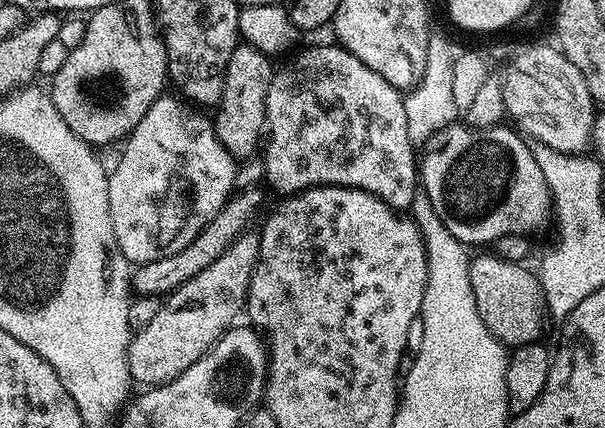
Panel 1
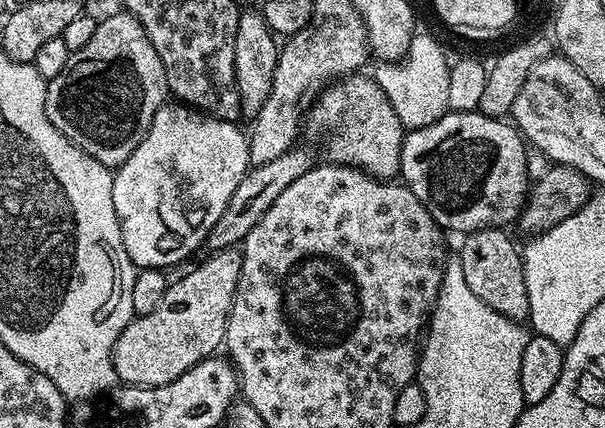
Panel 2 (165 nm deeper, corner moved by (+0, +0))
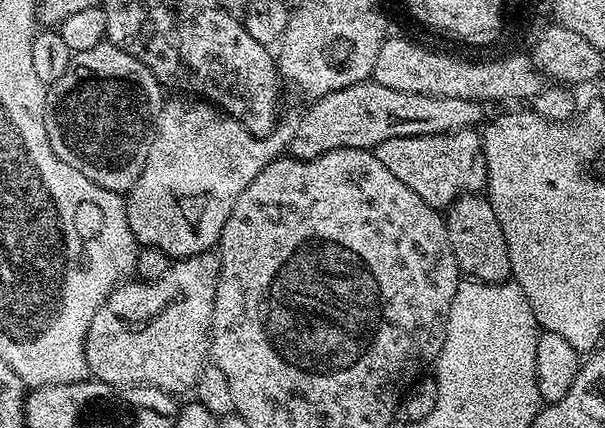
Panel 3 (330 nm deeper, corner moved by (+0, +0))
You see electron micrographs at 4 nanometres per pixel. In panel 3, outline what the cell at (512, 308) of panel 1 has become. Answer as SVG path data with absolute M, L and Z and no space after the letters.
M469 194L457 198L446 209L444 225L454 258L465 277L480 280L484 284L502 284L512 276L506 238L502 234L502 226L498 226L498 214L494 214L494 206L487 195Z

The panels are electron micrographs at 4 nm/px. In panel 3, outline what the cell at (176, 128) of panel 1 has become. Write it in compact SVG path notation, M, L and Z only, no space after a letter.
M196 98L165 99L156 116L152 145L138 182L129 189L126 206L127 220L137 245L157 248L173 258L193 256L217 247L222 226L234 210L234 202L271 160L287 149L289 137L277 130L265 140L254 138L232 116L225 116L219 108Z

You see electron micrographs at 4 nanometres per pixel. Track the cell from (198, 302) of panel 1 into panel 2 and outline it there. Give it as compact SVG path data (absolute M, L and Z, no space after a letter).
M239 247L223 248L221 252L205 255L205 260L197 268L192 268L181 280L173 279L168 285L166 294L154 310L145 316L136 316L118 334L116 345L112 347L112 365L116 371L116 379L124 386L157 388L163 384L174 382L186 370L190 370L198 362L215 357L224 344L224 335L228 325L230 306L236 297L236 287L242 268L241 249Z

